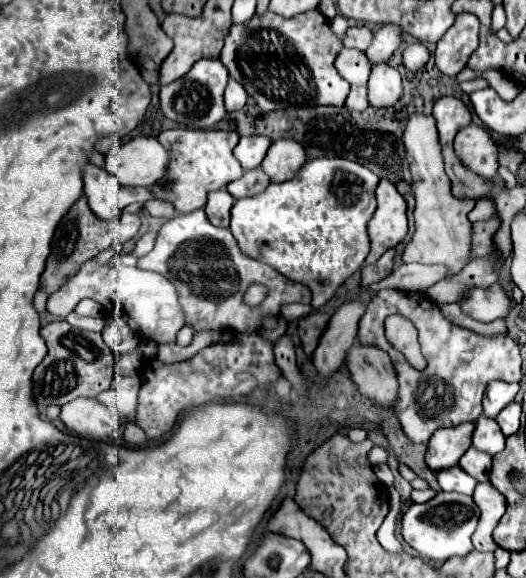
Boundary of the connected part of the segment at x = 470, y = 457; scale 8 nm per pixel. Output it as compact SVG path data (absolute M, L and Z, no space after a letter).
M470 447L458 461L458 465L468 471L468 475L476 477L478 481L488 481L488 473L492 467L492 457L488 453L482 453L474 447Z

